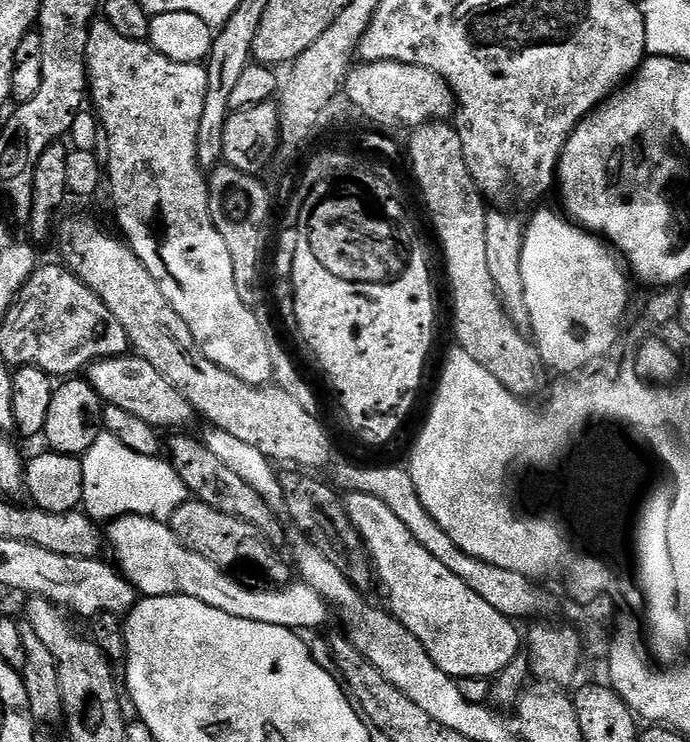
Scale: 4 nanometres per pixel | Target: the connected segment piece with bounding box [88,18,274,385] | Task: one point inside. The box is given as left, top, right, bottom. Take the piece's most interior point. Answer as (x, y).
(150, 107)

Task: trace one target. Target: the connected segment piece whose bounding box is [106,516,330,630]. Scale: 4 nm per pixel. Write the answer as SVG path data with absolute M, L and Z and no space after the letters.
M117 516L107 525L106 544L112 547L115 563L141 597L198 598L198 602L206 602L206 606L214 606L214 610L234 614L234 618L250 618L250 622L266 622L269 626L293 630L320 628L328 620L328 601L310 585L293 582L268 588L247 588L232 577L235 575L202 558L202 554L194 554L165 521L152 520L149 516Z

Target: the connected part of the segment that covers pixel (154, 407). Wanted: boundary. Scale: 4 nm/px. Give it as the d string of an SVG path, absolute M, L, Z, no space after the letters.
M139 354L96 360L88 365L86 379L90 386L94 386L94 390L105 404L122 406L122 410L142 418L142 422L150 422L157 430L183 429L180 427L190 423L192 416L194 417L191 402Z

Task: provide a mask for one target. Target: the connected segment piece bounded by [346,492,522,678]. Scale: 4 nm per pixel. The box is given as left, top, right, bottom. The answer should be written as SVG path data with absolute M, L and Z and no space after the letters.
M349 492L346 496L346 508L347 504L347 519L370 557L375 579L378 584L380 580L384 587L384 596L388 599L387 611L396 617L403 628L410 630L410 634L414 634L418 642L422 642L436 665L453 678L496 678L500 672L506 670L511 660L522 651L522 632L516 629L519 627L509 617L498 614L498 610L494 610L490 602L478 598L478 594L474 594L474 590L470 590L470 586L466 586L466 582L458 578L458 574L450 574L450 570L446 570L446 566L442 566L442 562L438 562L438 558L434 558L430 550L424 550L414 534L402 524L402 518L398 518L398 514L394 514L394 510L386 506L386 502L361 492Z

